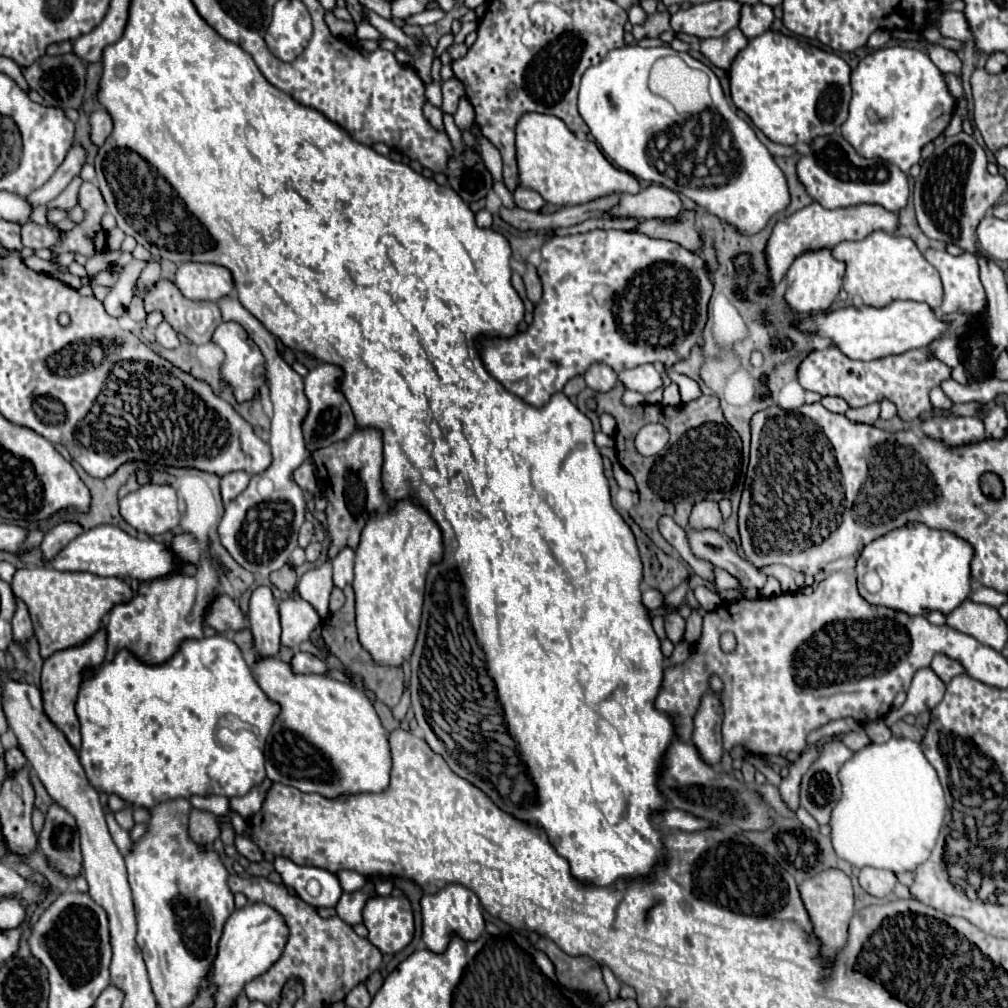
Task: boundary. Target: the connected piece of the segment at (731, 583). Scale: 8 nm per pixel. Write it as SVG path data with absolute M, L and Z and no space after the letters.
M714 568L714 588L716 592L726 590L726 588L738 588L738 580L730 576L728 572L724 572L722 568Z

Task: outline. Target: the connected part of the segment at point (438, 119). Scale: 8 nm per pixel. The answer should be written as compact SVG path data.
M426 102L426 104L424 104L424 116L428 118L428 122L430 122L434 128L444 130L444 126L442 126L442 110L438 110L438 108L434 108L430 102Z

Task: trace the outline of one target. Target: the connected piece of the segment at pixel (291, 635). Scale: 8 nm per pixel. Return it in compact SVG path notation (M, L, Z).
M300 596L282 600L278 606L278 614L282 624L280 642L282 646L292 650L296 650L304 640L308 640L310 632L320 624L320 618L314 608Z

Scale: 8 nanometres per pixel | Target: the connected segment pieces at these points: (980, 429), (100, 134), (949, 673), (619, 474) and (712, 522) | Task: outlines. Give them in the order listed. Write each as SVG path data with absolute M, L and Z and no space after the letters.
M934 416L932 420L922 420L920 430L948 446L970 444L986 438L982 420L964 416Z
M100 108L100 110L96 110L96 112L90 116L90 126L92 126L90 140L92 140L96 146L102 146L104 140L110 136L114 122L112 122L110 114L108 114L104 108Z
M936 654L934 660L932 660L932 664L930 664L930 668L940 676L940 680L944 684L948 684L954 676L958 676L958 674L964 672L964 666L958 660L948 658L946 654Z
M614 462L614 478L616 478L616 482L618 482L620 488L626 488L630 492L636 492L638 490L634 476L630 472L626 472L618 462Z
M702 500L692 508L690 514L690 526L692 528L722 528L724 518L720 514L718 502L712 500Z

